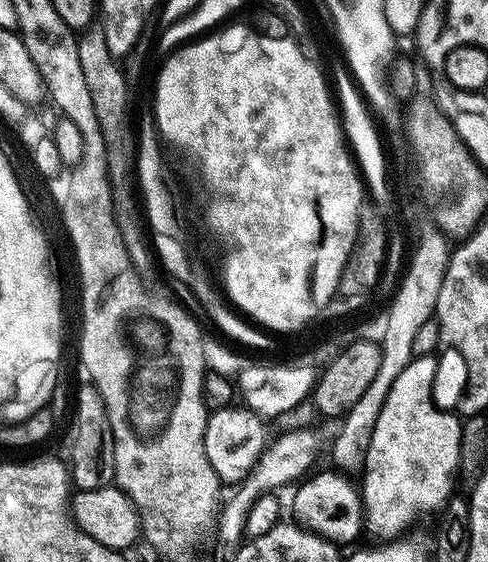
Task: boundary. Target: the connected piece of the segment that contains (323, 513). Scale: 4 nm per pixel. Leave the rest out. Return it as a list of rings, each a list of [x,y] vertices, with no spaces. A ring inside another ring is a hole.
[[[332,469],[327,470],[321,475],[309,474],[296,487],[301,486],[292,495],[293,516],[291,515],[291,518],[305,531],[311,531],[323,539],[329,539],[331,543],[337,545],[352,543],[359,537],[360,531],[362,535],[362,528],[365,526],[361,492],[351,491],[344,484],[343,474]]]

